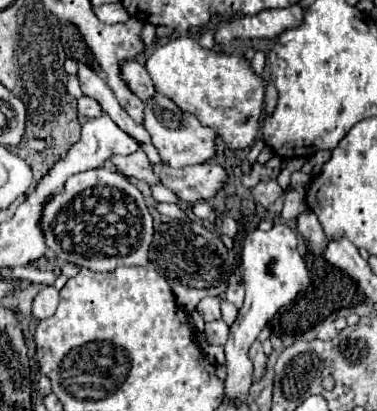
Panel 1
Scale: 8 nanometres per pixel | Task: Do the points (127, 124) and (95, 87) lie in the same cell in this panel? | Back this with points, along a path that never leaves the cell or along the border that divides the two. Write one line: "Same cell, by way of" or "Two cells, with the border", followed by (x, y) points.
Same cell, by way of (113, 108)

